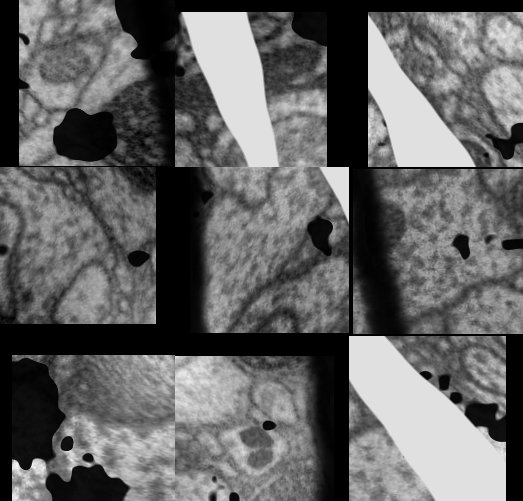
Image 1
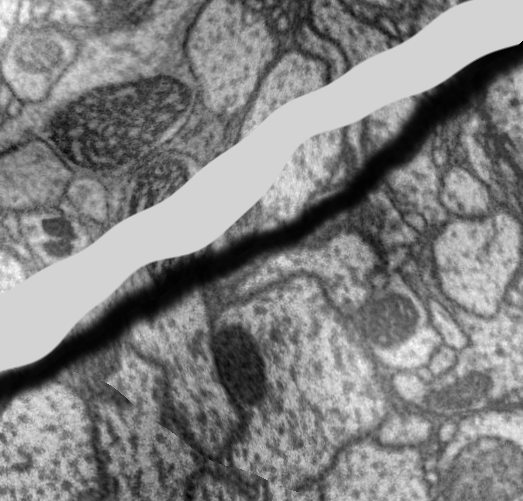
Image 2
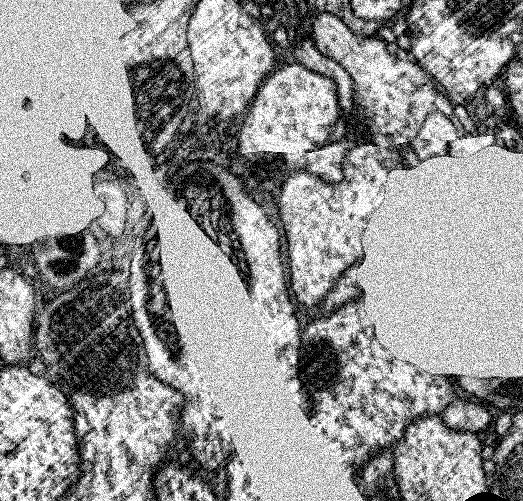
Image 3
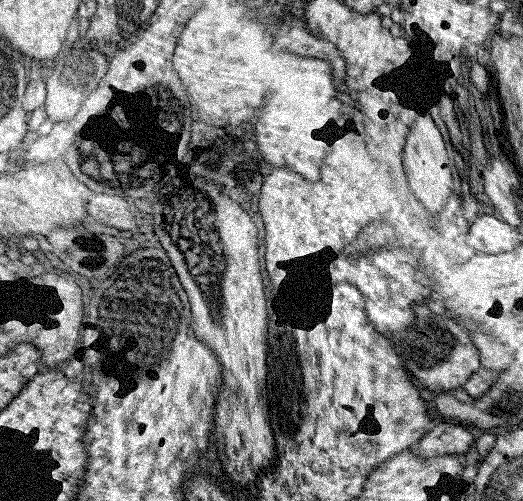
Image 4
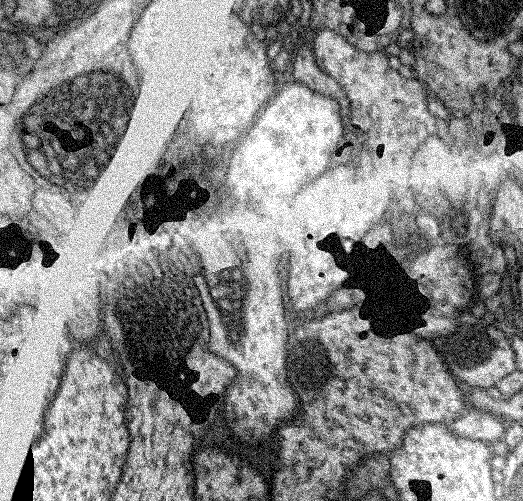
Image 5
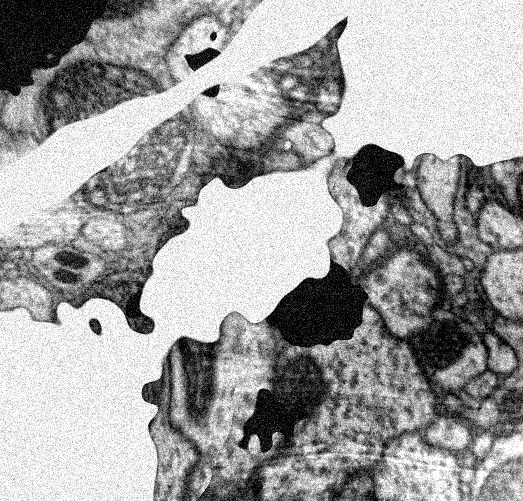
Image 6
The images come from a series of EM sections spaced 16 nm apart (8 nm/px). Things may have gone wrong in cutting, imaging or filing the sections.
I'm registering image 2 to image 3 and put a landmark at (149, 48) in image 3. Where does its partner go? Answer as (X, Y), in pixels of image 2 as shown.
(132, 71)

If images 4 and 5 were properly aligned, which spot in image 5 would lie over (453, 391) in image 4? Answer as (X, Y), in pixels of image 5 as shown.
(487, 388)

